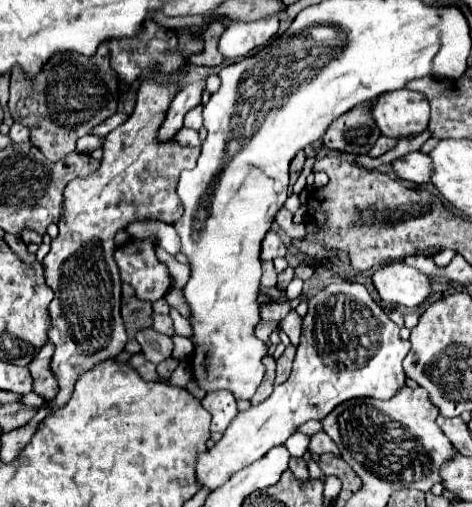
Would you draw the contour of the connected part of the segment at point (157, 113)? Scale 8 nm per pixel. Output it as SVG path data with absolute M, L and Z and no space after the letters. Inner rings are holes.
M145 80L137 90L137 104L131 118L105 136L101 165L89 178L69 182L65 188L65 210L61 212L59 236L51 240L51 252L45 256L47 284L55 292L49 304L51 326L49 342L55 346L49 368L57 378L59 392L49 404L51 414L71 398L77 376L91 366L115 358L127 344L125 324L121 318L121 278L113 260L115 234L135 220L161 220L175 224L181 218L181 200L177 198L177 178L183 170L193 168L199 148L177 142L157 142L157 130L165 122L169 102L177 96L179 86L161 86Z

